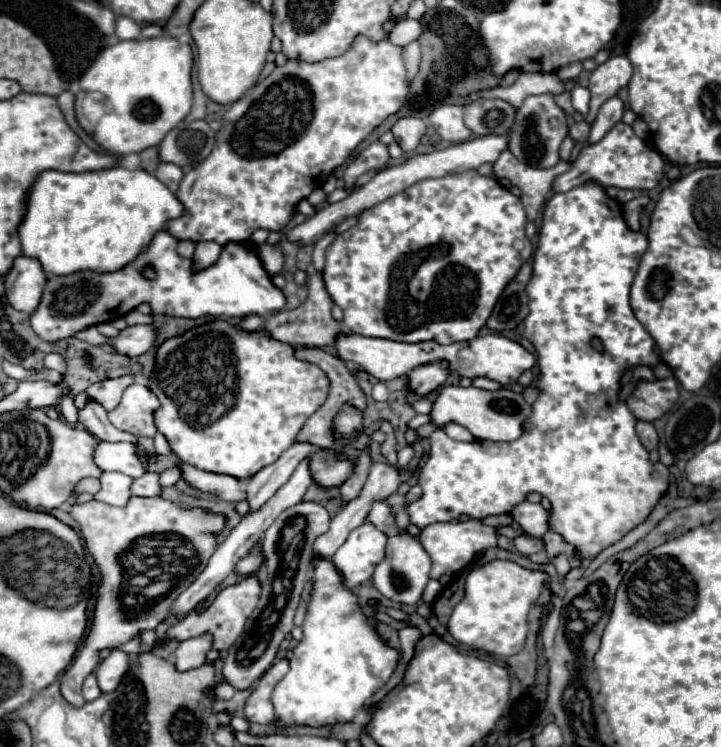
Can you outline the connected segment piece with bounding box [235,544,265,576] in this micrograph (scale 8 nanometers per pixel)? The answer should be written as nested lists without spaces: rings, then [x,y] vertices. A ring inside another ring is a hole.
[[[259,544],[253,546],[251,554],[247,554],[243,560],[239,560],[239,564],[237,564],[237,568],[235,568],[237,574],[241,574],[241,576],[249,576],[249,574],[257,572],[257,568],[265,562],[265,560],[257,554],[257,550],[259,550]]]

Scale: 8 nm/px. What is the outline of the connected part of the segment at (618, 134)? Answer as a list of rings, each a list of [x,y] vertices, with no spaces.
[[[617,122],[603,136],[603,140],[599,140],[595,144],[587,144],[581,150],[581,154],[573,162],[571,170],[553,180],[551,190],[567,192],[567,190],[573,190],[575,186],[581,186],[587,182],[595,182],[603,188],[617,186],[617,188],[627,188],[627,190],[649,190],[649,188],[655,188],[659,184],[659,180],[663,178],[663,168],[665,168],[663,156],[657,150],[649,148],[641,138],[637,138],[635,132],[631,130],[631,126]]]

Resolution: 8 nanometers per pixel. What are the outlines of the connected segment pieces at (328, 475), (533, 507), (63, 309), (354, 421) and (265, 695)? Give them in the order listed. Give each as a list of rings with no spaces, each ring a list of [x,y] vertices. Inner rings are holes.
[[[351,446],[339,450],[317,448],[311,454],[311,476],[315,486],[321,490],[343,486],[343,482],[351,476],[351,470],[355,470],[355,462],[359,462],[361,454],[361,450]]]
[[[521,502],[521,504],[513,506],[513,510],[509,514],[531,536],[541,538],[547,532],[547,516],[549,516],[549,512],[541,504]]]
[[[161,230],[153,236],[147,250],[139,252],[133,262],[115,272],[75,272],[67,276],[51,276],[47,286],[43,288],[41,302],[37,310],[31,314],[33,332],[47,340],[59,342],[77,332],[121,318],[135,310],[139,304],[149,304],[153,314],[167,316],[183,316],[183,318],[199,318],[199,316],[249,316],[249,314],[273,314],[275,310],[285,306],[283,292],[271,282],[265,272],[255,248],[245,242],[229,242],[223,246],[219,260],[203,270],[193,268],[191,258],[183,258],[177,254],[177,238],[173,238],[167,230]],[[145,264],[153,264],[157,270],[155,280],[145,280],[141,276],[141,268]]]
[[[343,406],[335,418],[335,432],[337,434],[361,434],[363,428],[363,414],[351,406]]]
[[[283,656],[261,676],[257,688],[253,690],[253,694],[249,696],[249,700],[245,704],[245,718],[249,722],[267,724],[267,726],[277,724],[275,708],[271,702],[271,692],[273,692],[275,684],[287,674],[287,670],[289,670],[289,660]]]

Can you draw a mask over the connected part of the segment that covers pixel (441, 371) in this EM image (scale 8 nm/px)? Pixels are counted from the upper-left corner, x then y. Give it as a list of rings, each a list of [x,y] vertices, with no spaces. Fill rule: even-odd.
[[[435,362],[435,364],[425,364],[415,368],[409,374],[409,390],[421,398],[429,396],[433,390],[445,384],[449,376],[447,362]]]

